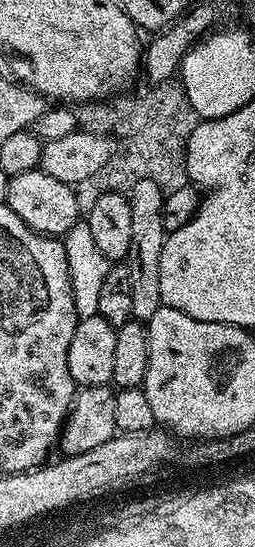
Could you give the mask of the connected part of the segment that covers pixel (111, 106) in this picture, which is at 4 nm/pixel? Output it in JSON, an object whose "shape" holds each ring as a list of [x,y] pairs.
{"shape":[[[179,83],[157,84],[147,90],[149,92],[145,96],[138,97],[137,100],[131,100],[131,95],[120,94],[107,102],[81,104],[75,109],[77,121],[89,132],[111,134],[116,138],[124,136],[125,142],[128,143],[124,148],[124,164],[128,167],[129,177],[138,180],[150,178],[168,192],[182,190],[182,186],[190,183],[188,167],[184,165],[184,147],[188,145],[188,135],[192,133],[194,126],[198,123],[196,111],[190,106],[183,87]]]}

